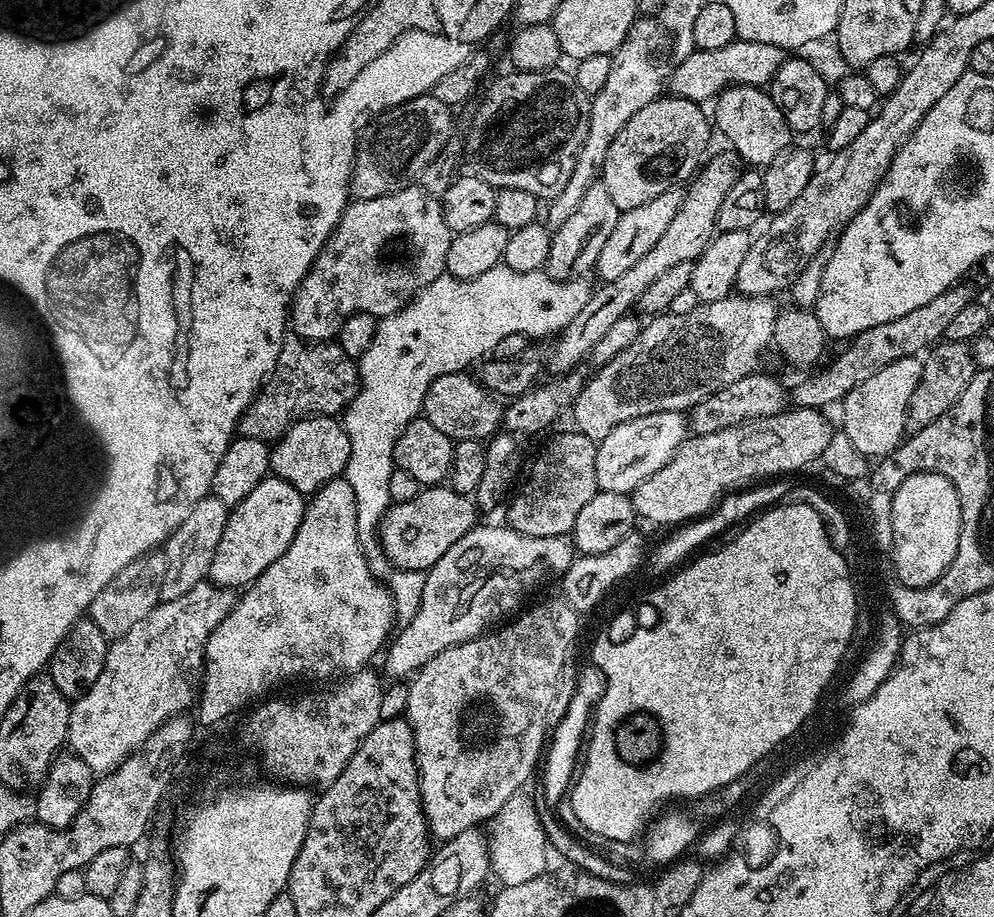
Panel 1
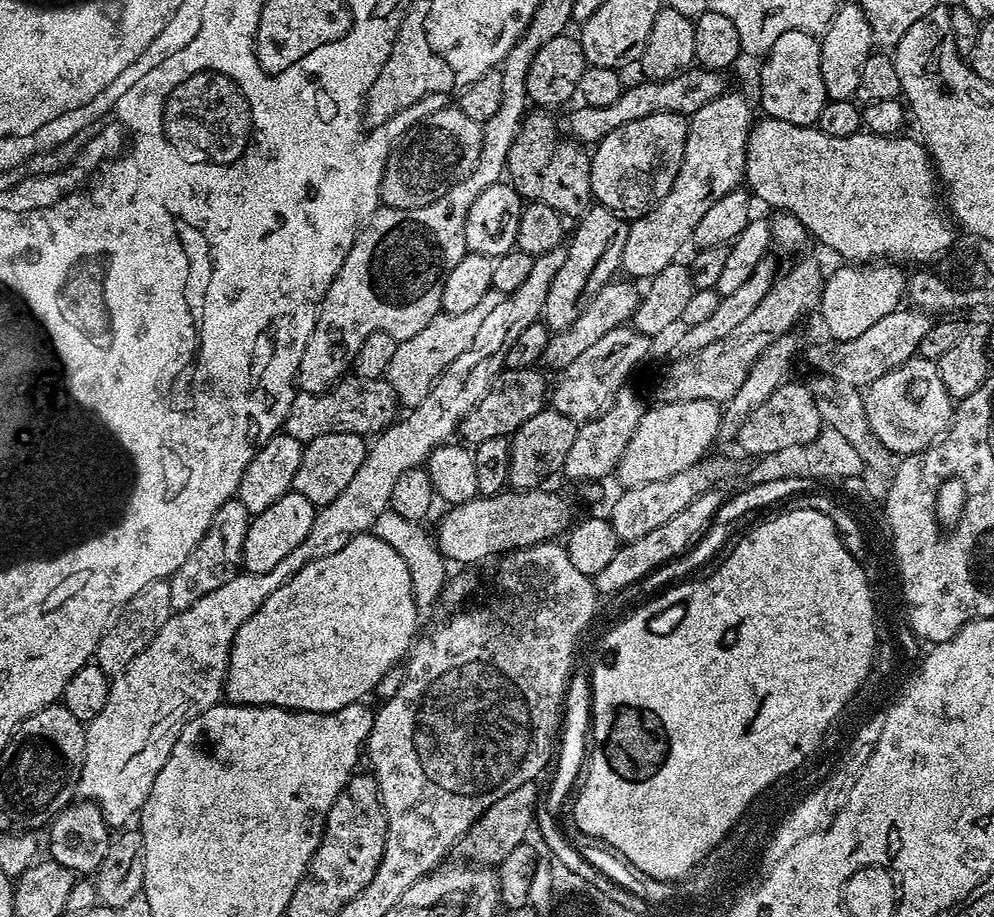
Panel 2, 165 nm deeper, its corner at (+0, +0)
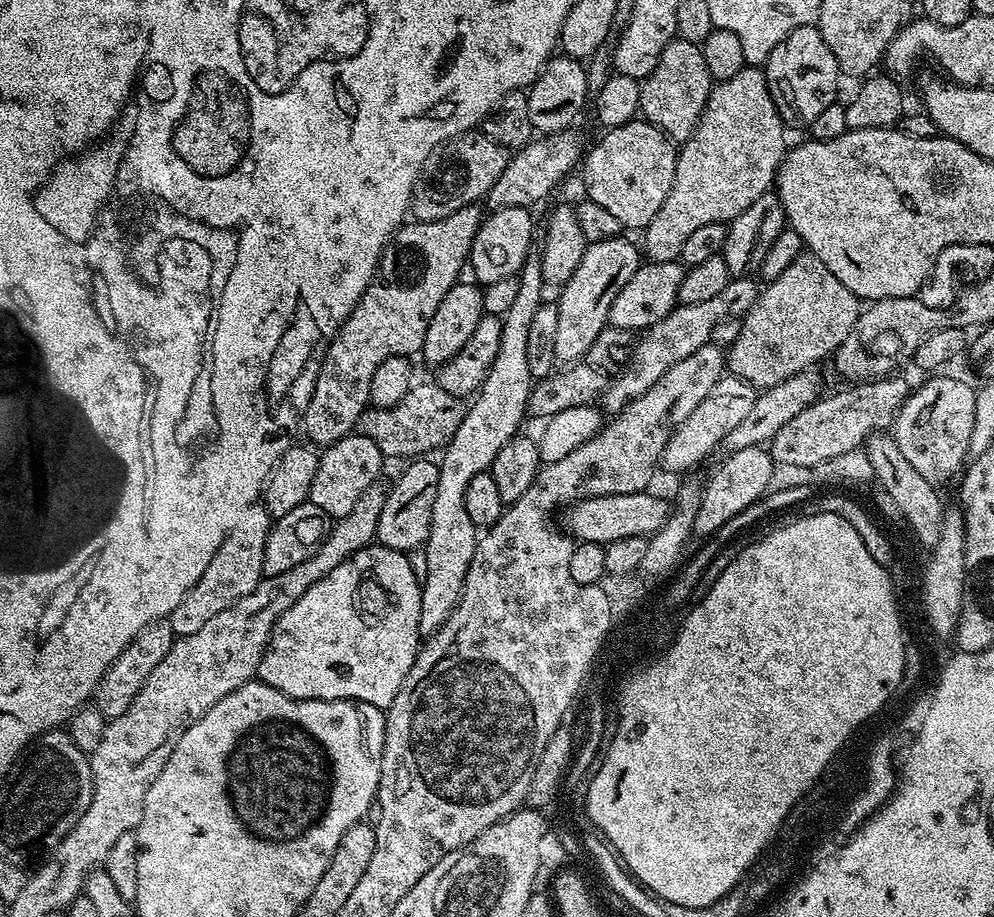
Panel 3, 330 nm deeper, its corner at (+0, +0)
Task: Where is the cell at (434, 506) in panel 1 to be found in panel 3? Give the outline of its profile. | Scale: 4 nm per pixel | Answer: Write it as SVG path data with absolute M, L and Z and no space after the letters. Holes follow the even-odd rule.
M652 490L631 492L630 494L606 494L578 500L575 504L563 509L563 531L572 537L573 541L585 544L609 544L618 542L618 538L634 538L635 536L653 536L656 531L668 521L670 511L669 501L655 496Z

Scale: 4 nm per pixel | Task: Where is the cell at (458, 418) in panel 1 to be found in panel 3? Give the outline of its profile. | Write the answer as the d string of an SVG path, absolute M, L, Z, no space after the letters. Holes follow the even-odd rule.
M611 326L604 327L602 334L594 338L594 346L586 350L583 360L561 367L546 379L533 383L532 393L528 399L528 412L531 415L547 418L554 414L562 414L562 410L570 410L574 406L595 405L612 383L618 369L627 365L633 351L633 333Z

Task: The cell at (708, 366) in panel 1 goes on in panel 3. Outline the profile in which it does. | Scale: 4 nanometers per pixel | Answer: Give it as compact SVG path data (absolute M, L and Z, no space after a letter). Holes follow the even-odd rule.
M801 254L778 278L763 285L754 306L744 313L738 338L726 352L727 371L757 390L778 386L778 382L816 366L823 356L831 357L861 311L861 301L817 256Z

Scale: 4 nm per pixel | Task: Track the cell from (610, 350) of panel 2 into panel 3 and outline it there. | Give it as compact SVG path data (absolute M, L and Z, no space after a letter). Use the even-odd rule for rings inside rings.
M752 278L729 280L726 290L722 290L722 294L717 294L715 298L710 298L710 302L677 303L676 308L669 316L662 318L662 322L647 329L635 341L634 351L626 367L613 379L604 392L603 411L615 414L623 410L630 402L642 398L642 394L646 394L646 390L650 390L650 386L654 386L654 382L658 382L658 378L662 378L662 374L666 374L666 370L670 370L670 366L682 362L682 358L690 358L690 354L694 354L694 350L706 346L712 339L715 324L722 322L722 318L731 315L743 317L744 313L749 312L761 293L757 281L753 280Z

